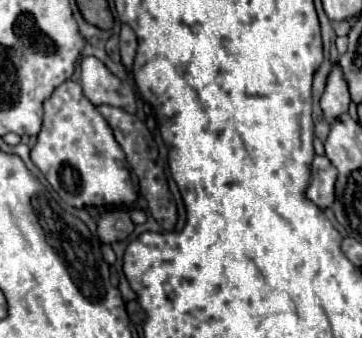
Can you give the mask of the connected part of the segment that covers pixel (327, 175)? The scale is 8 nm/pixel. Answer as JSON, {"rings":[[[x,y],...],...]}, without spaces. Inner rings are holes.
{"rings":[[[327,157],[313,159],[313,181],[307,189],[307,197],[319,205],[321,209],[333,205],[333,187],[337,179],[337,169],[331,165]]]}

